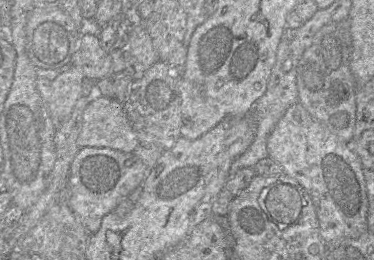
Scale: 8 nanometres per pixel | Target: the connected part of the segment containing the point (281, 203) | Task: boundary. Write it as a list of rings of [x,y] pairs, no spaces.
[[[278,183],[269,190],[265,207],[274,222],[291,224],[300,215],[302,200],[296,188]]]

